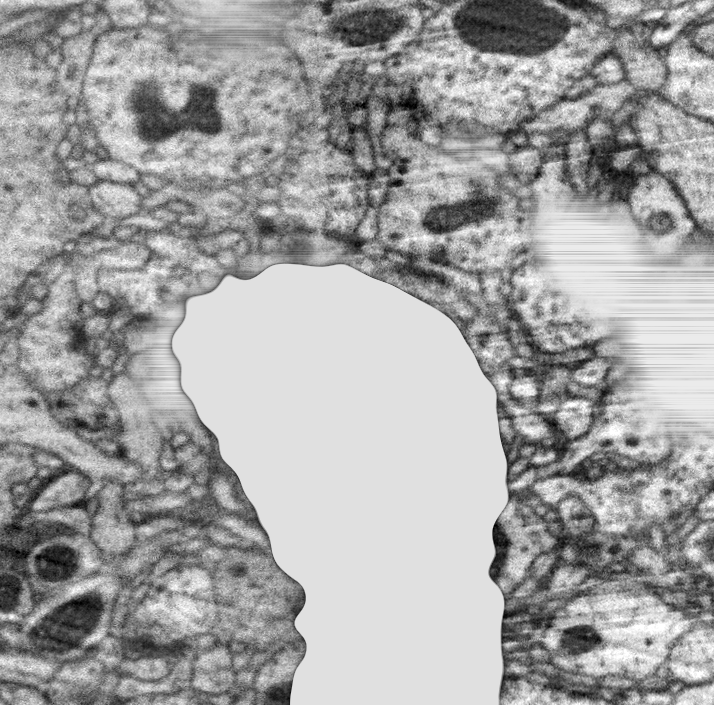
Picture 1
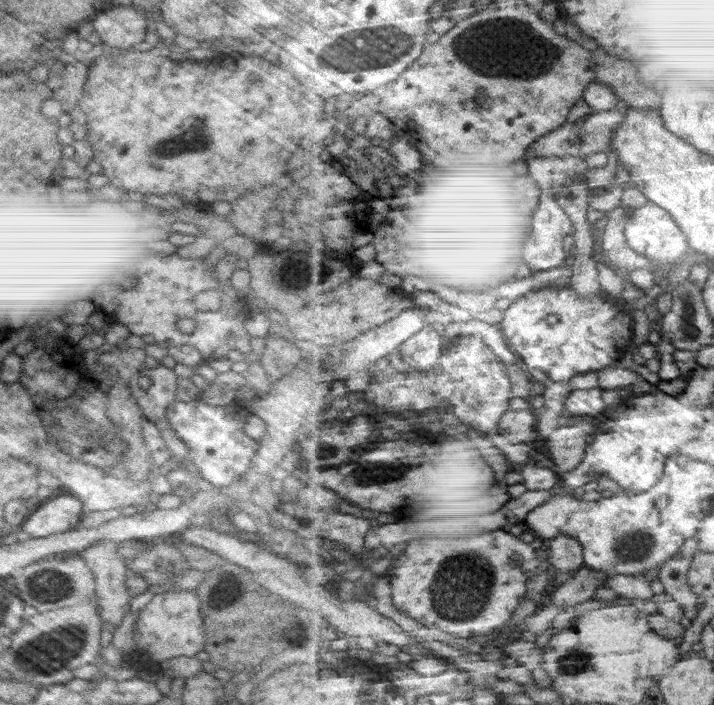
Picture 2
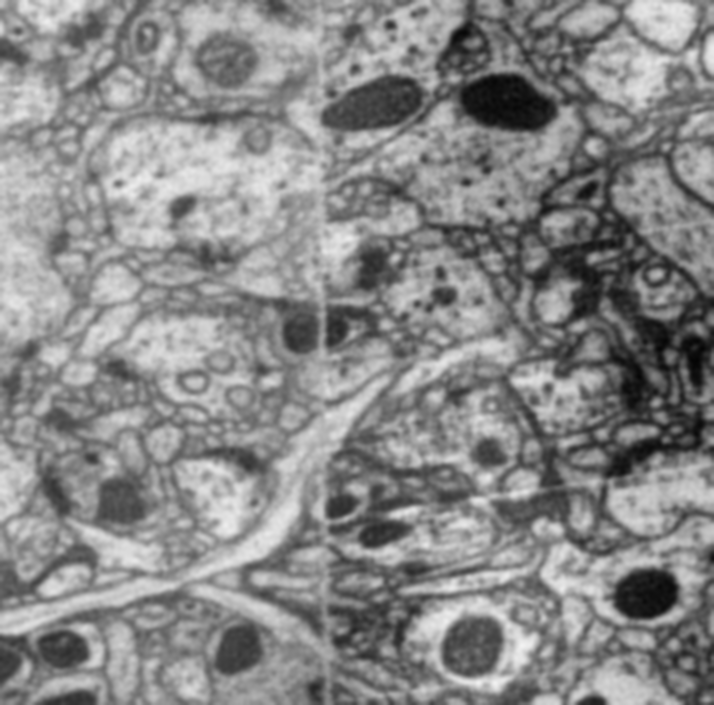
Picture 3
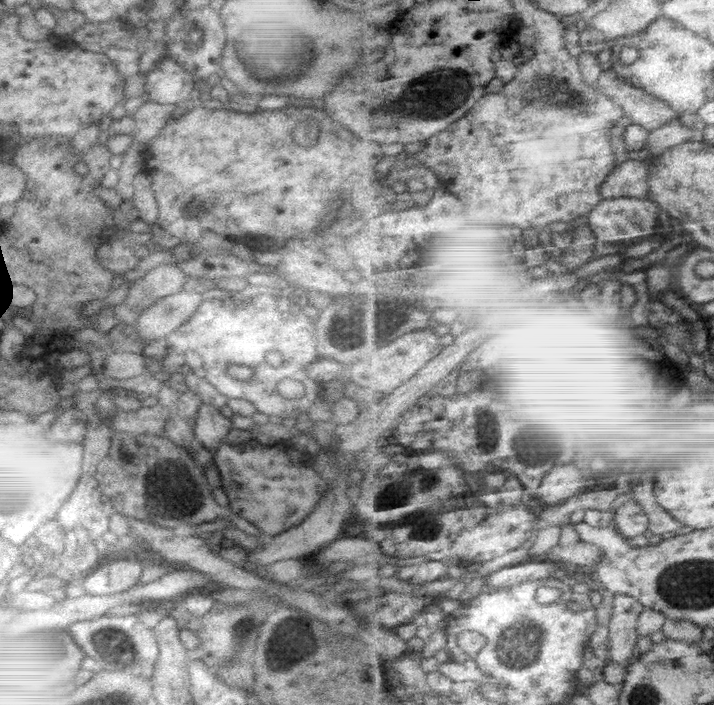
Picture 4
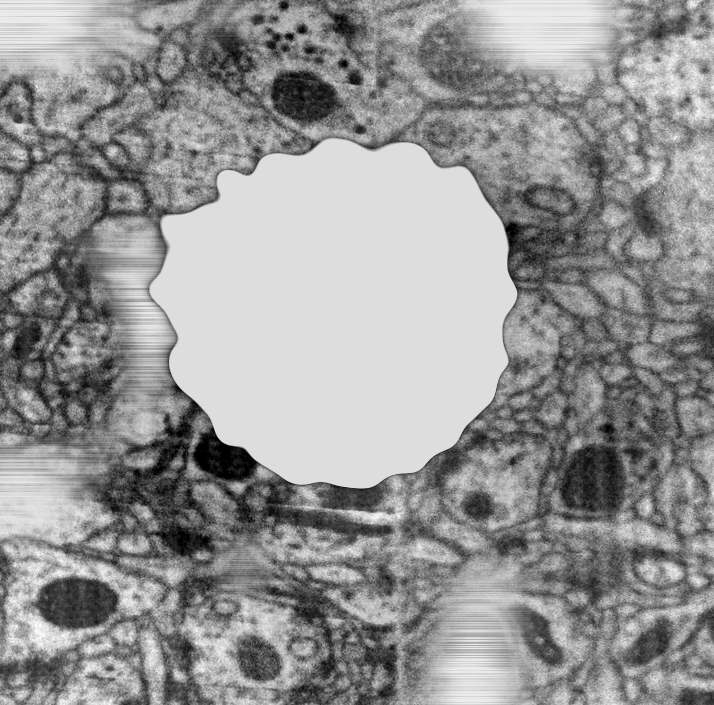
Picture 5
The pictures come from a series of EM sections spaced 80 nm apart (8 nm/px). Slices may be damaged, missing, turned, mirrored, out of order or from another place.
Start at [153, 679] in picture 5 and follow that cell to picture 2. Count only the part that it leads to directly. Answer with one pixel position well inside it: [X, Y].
[566, 555]

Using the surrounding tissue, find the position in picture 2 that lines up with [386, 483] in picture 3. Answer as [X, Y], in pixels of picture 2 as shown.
[376, 427]

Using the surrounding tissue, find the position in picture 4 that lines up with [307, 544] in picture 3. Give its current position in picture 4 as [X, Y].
[356, 537]

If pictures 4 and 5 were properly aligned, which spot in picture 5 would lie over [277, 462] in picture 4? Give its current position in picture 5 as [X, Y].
[487, 458]

